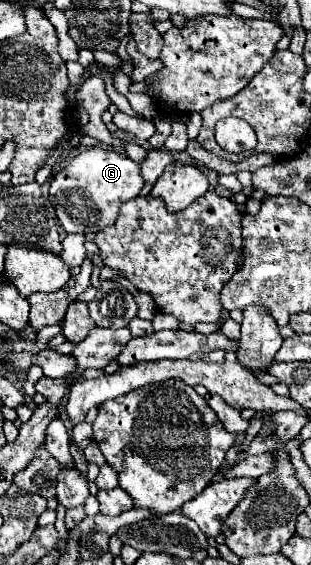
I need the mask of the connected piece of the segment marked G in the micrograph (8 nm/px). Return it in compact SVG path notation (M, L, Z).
M89 147L71 157L67 167L53 177L49 199L67 233L93 233L111 227L119 215L121 203L135 199L141 193L143 183L139 165L127 155L113 149Z

